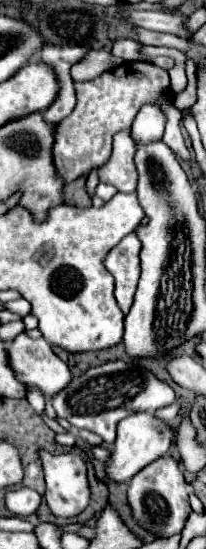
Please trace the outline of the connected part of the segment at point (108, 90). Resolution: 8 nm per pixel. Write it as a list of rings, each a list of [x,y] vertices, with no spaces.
[[[124,62],[122,66],[104,72],[102,76],[88,80],[88,82],[76,82],[76,98],[78,104],[74,112],[58,124],[58,132],[54,132],[54,166],[58,168],[58,174],[62,176],[64,184],[70,184],[72,180],[86,176],[90,170],[100,168],[108,162],[112,154],[112,136],[120,130],[128,130],[132,120],[136,118],[138,110],[154,102],[162,108],[166,114],[166,140],[168,148],[176,156],[186,156],[184,138],[180,132],[180,110],[170,102],[170,78],[168,70],[162,70],[150,62]]]

